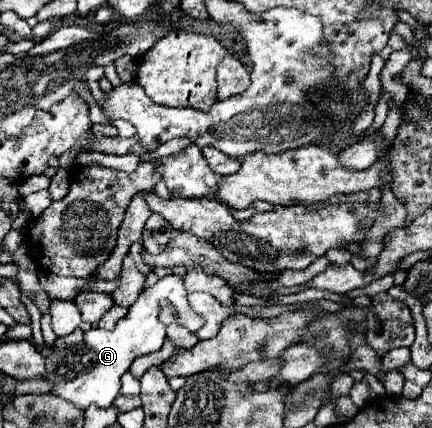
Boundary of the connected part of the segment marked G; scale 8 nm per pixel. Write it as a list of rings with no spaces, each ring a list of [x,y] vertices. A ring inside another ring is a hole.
[[[168,274],[160,278],[154,286],[146,288],[136,304],[130,306],[130,312],[124,320],[118,322],[118,326],[112,332],[92,328],[84,332],[84,344],[72,344],[64,348],[52,348],[52,352],[46,356],[48,372],[44,374],[44,380],[52,384],[52,394],[64,396],[66,400],[72,400],[76,408],[86,410],[90,404],[98,408],[108,408],[120,394],[120,378],[124,372],[128,372],[130,364],[144,354],[156,352],[164,344],[164,324],[160,322],[160,302],[168,300],[172,306],[176,306],[178,312],[178,324],[186,326],[188,330],[196,332],[202,328],[204,320],[188,306],[188,292],[184,288],[184,282],[176,274]]]

